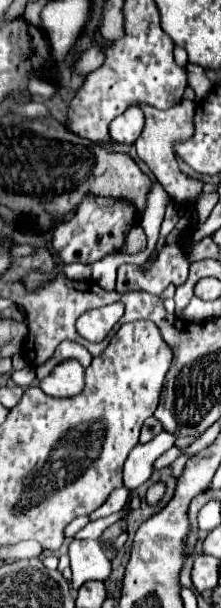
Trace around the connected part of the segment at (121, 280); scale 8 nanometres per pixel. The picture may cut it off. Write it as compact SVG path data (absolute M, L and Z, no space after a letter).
M164 245L160 251L152 251L146 263L132 265L124 263L118 267L116 287L120 293L140 289L160 295L170 283L180 285L188 277L188 257L180 253L178 245Z

